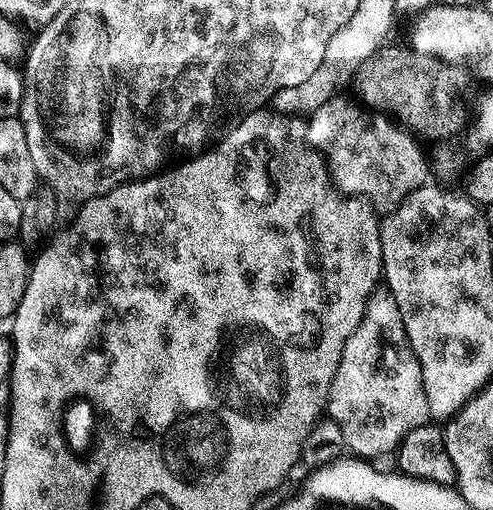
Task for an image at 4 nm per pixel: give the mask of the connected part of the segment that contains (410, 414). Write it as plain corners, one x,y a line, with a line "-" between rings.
378,287
369,296
365,317
359,319
359,327
351,331
351,339
347,339
347,347
343,347
343,359
339,359
335,379
331,379
331,391
325,407
328,420
339,423
339,431
343,431
346,450
361,459
392,454
404,437
415,431
415,427
430,424
427,395
423,395
421,368
409,345
399,307
395,307
395,299
388,289

